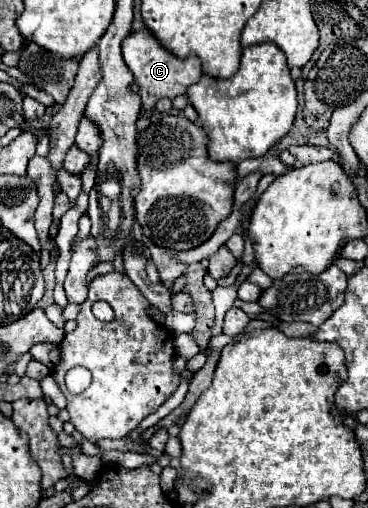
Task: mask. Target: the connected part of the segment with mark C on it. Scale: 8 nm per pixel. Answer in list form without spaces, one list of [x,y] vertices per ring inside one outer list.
[[[148,28],[126,36],[126,40],[122,42],[122,56],[128,68],[134,72],[134,80],[140,86],[138,94],[146,110],[152,110],[160,98],[176,98],[180,94],[186,94],[186,88],[202,76],[202,62],[196,56],[186,56],[186,58],[174,56],[156,40],[156,36]]]

